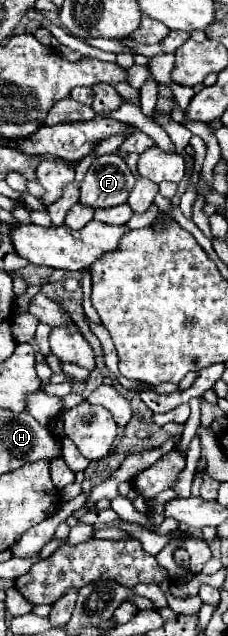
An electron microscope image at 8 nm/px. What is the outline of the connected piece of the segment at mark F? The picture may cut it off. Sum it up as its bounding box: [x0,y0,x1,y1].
[81,155,135,209]

